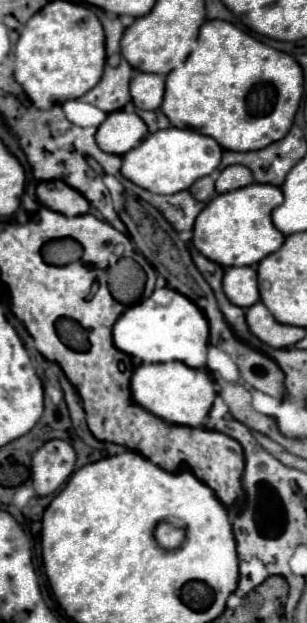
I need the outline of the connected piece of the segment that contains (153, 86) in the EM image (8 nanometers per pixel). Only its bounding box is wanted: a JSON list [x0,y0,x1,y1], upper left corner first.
[131,72,165,110]

